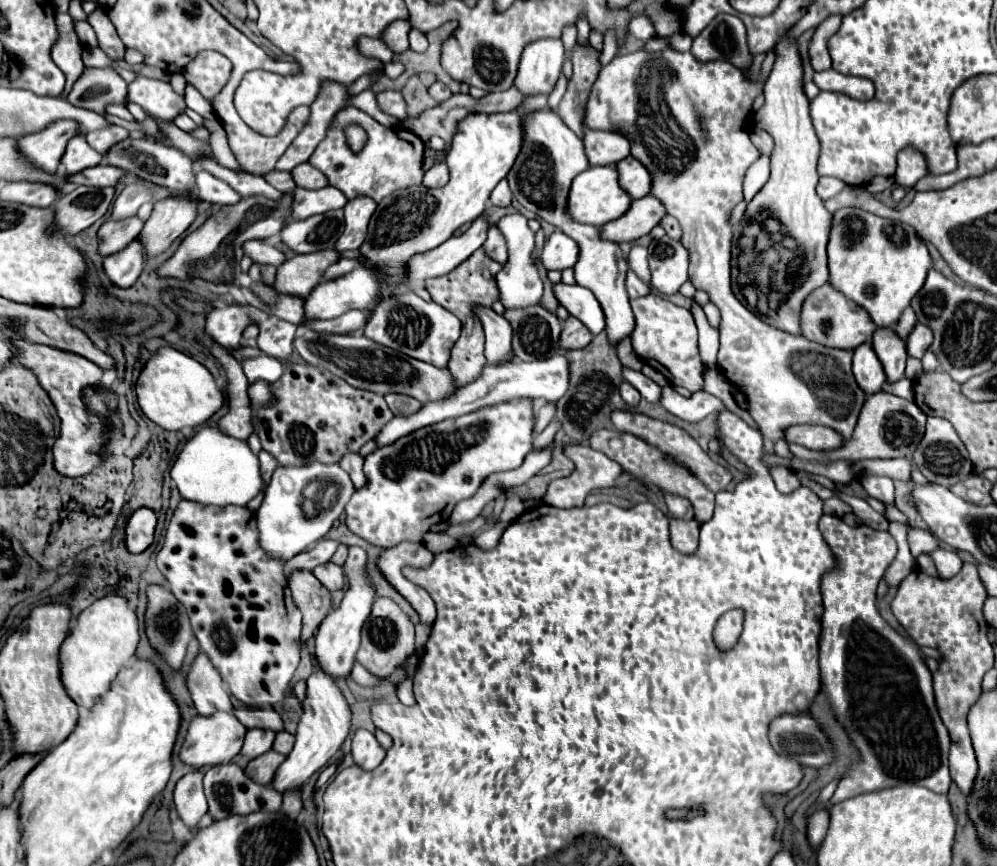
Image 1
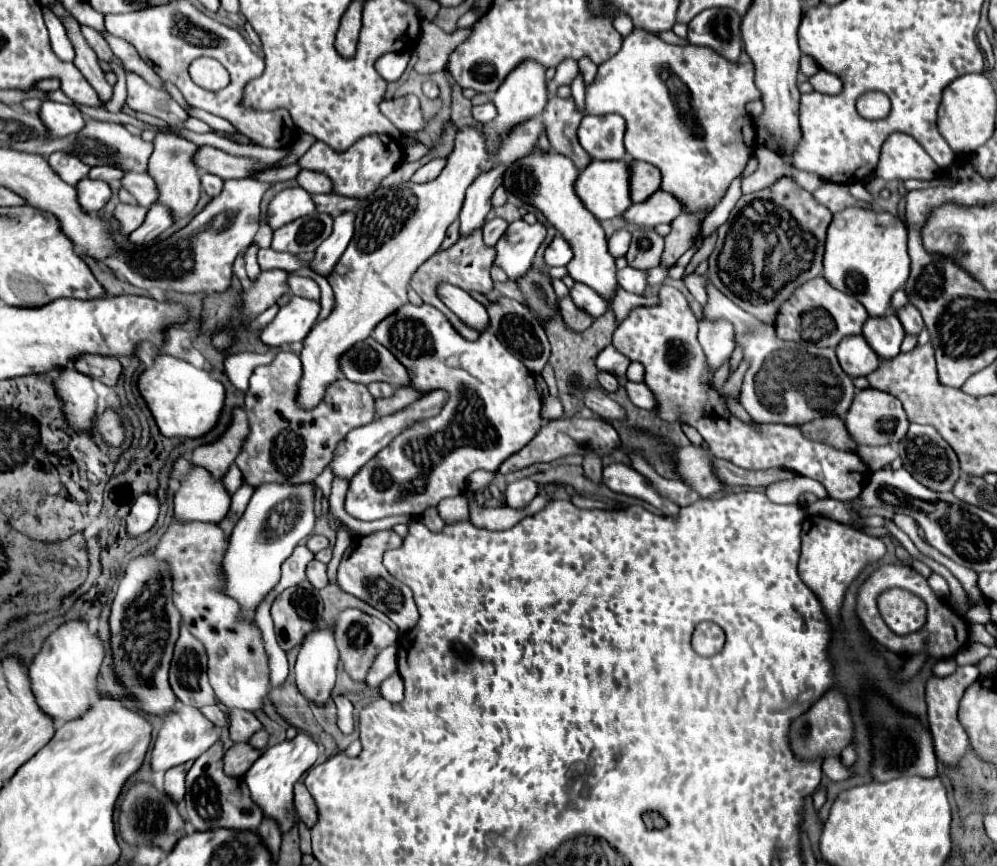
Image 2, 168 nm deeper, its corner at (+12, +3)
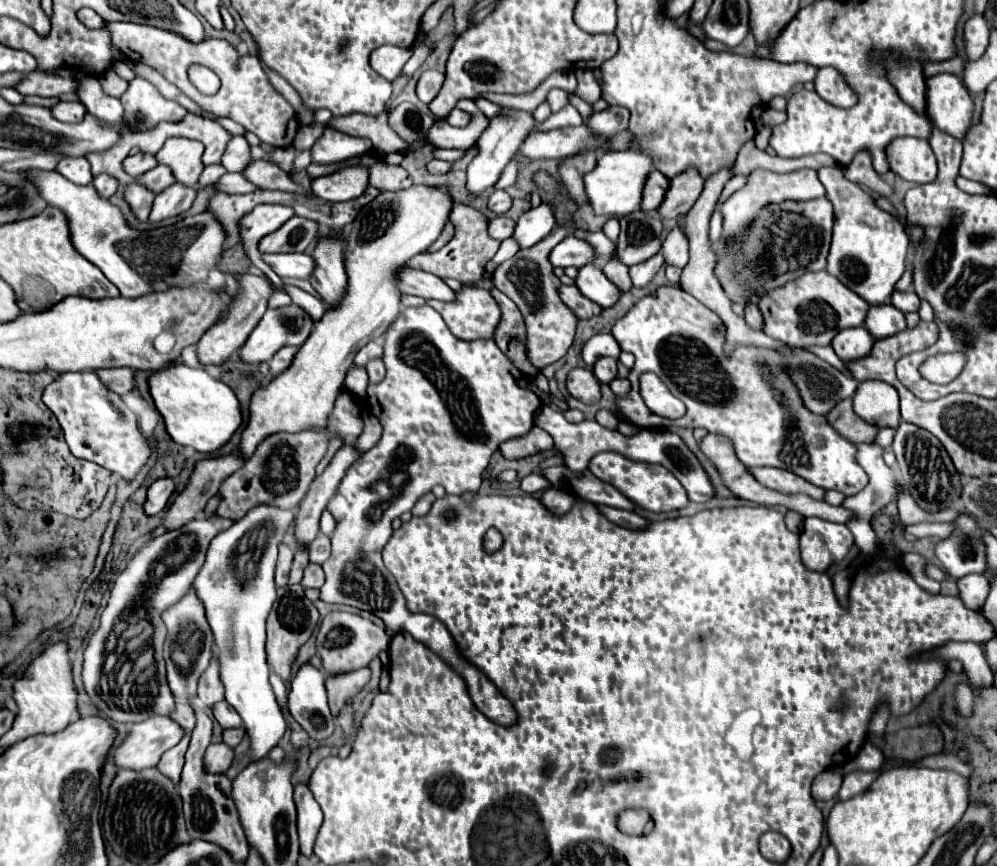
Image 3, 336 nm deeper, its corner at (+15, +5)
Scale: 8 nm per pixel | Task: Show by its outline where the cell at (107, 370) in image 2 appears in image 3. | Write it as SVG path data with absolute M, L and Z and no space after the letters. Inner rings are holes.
M111 368L111 370L95 370L101 376L103 384L109 386L117 394L127 394L135 388L135 372L131 368Z

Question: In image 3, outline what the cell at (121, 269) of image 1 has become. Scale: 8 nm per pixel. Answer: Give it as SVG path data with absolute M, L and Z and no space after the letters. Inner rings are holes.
M175 182L173 186L165 188L165 192L157 194L157 198L153 202L153 212L151 212L149 220L151 222L161 222L165 218L179 216L179 214L187 212L191 208L195 196L197 196L195 188Z

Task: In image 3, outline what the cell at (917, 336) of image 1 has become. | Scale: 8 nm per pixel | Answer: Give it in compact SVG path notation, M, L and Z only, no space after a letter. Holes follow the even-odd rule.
M895 290L895 292L891 294L891 302L897 304L897 308L899 308L903 314L907 314L907 312L917 312L917 310L919 310L919 296L917 296L913 290L909 290L909 292L899 292L899 290Z

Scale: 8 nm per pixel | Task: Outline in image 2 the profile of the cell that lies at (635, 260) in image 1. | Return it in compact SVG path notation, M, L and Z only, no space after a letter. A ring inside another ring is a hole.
M628 230L614 232L612 238L608 240L608 248L610 248L610 254L614 258L624 258L628 248L630 248L630 232Z

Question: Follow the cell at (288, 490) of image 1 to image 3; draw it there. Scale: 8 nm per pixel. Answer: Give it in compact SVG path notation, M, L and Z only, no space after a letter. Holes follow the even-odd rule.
M253 508L253 512L211 542L207 560L193 582L213 630L215 656L219 662L219 678L225 688L225 700L239 714L245 736L249 738L249 762L267 758L287 730L281 708L269 684L269 666L265 660L265 620L277 598L277 586L273 580L277 546L291 524L291 510Z

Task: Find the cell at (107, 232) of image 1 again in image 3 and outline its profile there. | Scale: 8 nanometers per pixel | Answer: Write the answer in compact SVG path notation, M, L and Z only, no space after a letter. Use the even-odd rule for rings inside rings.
M131 182L125 188L125 200L131 204L135 216L141 222L145 222L149 218L149 212L151 212L151 206L153 206L153 198L155 198L155 192L151 192L149 188L145 188L139 182Z

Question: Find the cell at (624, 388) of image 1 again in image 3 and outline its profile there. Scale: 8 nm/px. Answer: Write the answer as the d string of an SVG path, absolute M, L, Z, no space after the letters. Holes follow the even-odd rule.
M609 356L599 358L599 360L595 362L595 366L593 366L593 372L595 372L595 376L597 376L601 382L609 384L609 382L617 376L617 360L615 360L615 358L609 358Z

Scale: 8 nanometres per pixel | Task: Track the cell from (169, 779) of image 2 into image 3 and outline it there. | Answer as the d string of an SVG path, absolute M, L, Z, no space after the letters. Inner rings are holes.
M185 734L183 740L179 740L179 744L177 744L175 748L169 748L169 750L161 756L161 760L159 760L159 764L157 764L157 768L159 768L161 772L165 772L165 776L169 776L175 784L179 782L179 776L181 776L183 756L185 756L185 752L187 752L187 744L189 744L189 734Z

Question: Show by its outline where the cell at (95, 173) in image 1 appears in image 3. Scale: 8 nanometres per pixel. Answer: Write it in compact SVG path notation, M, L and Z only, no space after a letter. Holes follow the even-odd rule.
M137 152L137 154L133 154L133 156L127 156L127 158L125 158L125 164L123 164L125 172L127 172L129 176L133 176L133 178L145 174L147 170L151 170L151 168L155 168L155 166L157 166L155 156L153 156L153 154L143 154L143 152Z

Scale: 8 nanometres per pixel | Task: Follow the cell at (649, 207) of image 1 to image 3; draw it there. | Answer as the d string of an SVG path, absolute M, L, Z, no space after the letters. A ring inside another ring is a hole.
M687 168L687 170L679 172L671 180L669 196L665 196L659 214L663 218L679 218L685 212L689 212L689 208L699 198L699 194L703 190L703 184L705 184L705 180L697 172L697 168Z

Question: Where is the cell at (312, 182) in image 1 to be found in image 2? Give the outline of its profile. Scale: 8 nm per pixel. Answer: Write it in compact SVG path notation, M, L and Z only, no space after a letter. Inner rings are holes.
M300 170L300 174L296 176L296 182L312 192L312 194L320 194L320 192L332 192L332 186L330 186L330 178L320 174L320 172L312 172L312 170Z

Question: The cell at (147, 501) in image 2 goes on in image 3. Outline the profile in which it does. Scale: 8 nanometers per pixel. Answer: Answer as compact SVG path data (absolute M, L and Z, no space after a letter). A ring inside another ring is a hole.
M173 478L155 480L155 482L149 486L149 490L147 490L147 502L145 502L145 506L143 506L145 514L147 514L147 516L159 514L159 512L167 506L167 502L169 502L169 498L171 498L173 492L175 492L175 482L173 482Z

